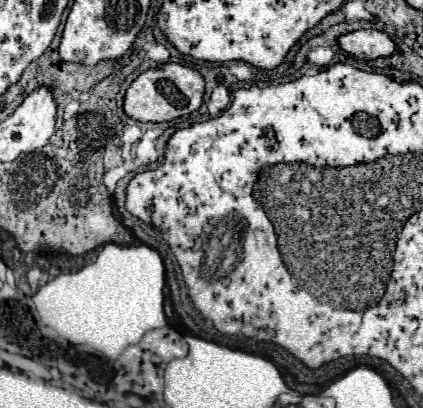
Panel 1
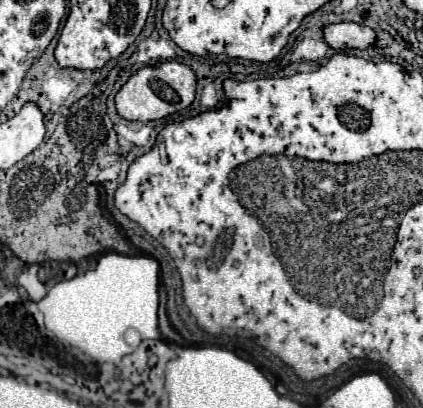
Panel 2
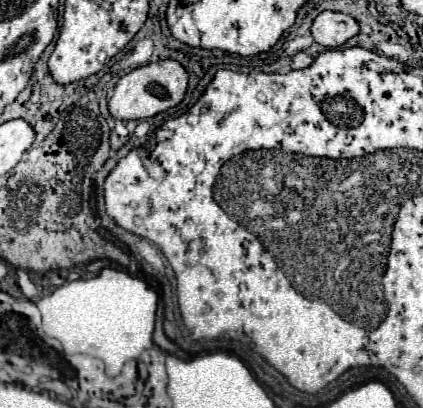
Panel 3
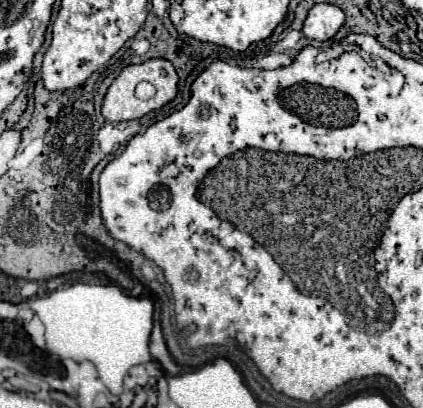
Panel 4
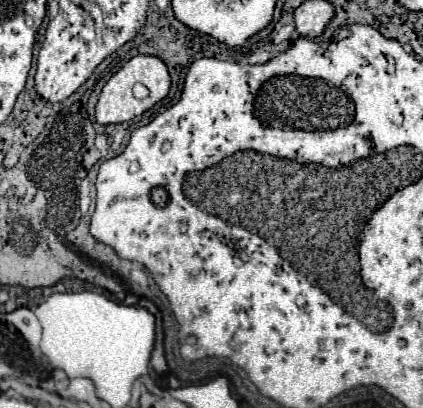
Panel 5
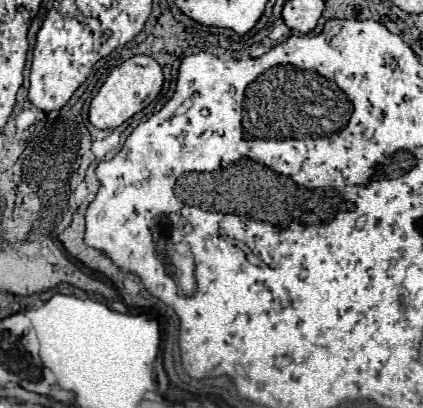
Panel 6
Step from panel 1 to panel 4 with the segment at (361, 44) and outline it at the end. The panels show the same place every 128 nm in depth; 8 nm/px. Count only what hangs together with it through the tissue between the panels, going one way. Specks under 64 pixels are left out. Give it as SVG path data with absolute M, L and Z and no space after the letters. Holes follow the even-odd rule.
M314 4L304 20L302 34L306 38L324 42L330 40L344 24L344 12L334 4Z

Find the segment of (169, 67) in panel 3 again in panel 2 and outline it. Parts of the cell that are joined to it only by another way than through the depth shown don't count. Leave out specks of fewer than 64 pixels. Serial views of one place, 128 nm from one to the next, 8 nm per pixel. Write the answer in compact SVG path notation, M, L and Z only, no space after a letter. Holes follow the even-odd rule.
M168 60L168 62L156 64L156 66L140 68L118 90L114 102L116 102L116 110L122 118L150 122L150 120L160 120L168 114L174 114L174 112L190 106L194 100L194 94L196 94L196 74L188 66L184 66L176 60Z

